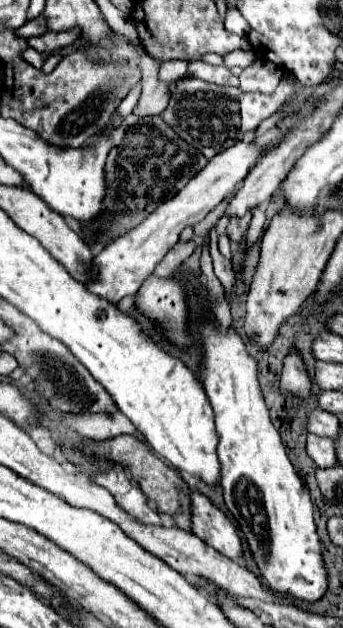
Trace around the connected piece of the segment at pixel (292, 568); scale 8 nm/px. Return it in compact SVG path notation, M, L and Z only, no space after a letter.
M203 327L201 335L205 349L201 379L209 403L215 411L215 427L219 437L217 455L221 463L221 487L225 505L235 517L245 541L249 543L255 563L259 565L263 585L295 599L317 601L327 591L327 569L321 559L321 543L313 523L313 505L307 487L299 479L291 461L287 461L287 453L281 443L279 431L273 427L269 419L269 411L265 407L257 381L257 363L245 351L245 343L241 341L241 337L231 329L219 331L213 327Z

